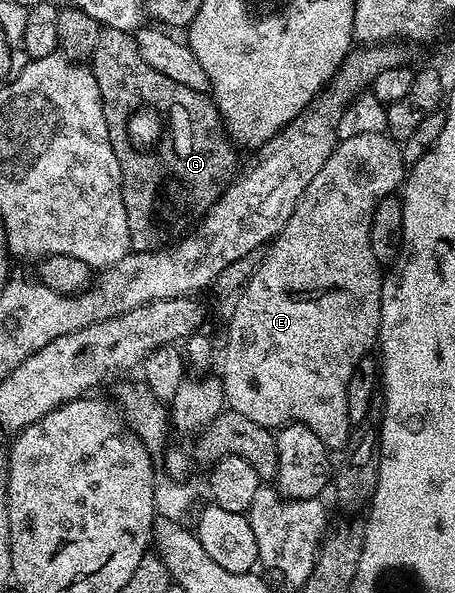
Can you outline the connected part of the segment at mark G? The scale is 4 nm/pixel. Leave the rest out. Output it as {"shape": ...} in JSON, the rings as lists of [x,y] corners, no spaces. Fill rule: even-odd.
{"shape":[[[102,28],[99,43],[95,43],[91,68],[108,105],[109,124],[115,130],[113,146],[118,159],[122,162],[121,190],[123,207],[127,207],[129,240],[132,248],[137,251],[164,249],[186,231],[192,230],[208,213],[209,208],[223,196],[225,188],[233,182],[239,172],[238,146],[225,129],[225,121],[221,117],[221,112],[217,110],[212,96],[209,93],[191,91],[175,79],[167,79],[167,75],[155,71],[155,67],[151,67],[151,63],[147,63],[139,53],[137,43],[129,43],[127,49],[127,33],[118,29]],[[134,105],[153,105],[153,109],[157,109],[153,117],[161,117],[161,130],[165,131],[162,137],[150,133],[146,139],[139,133],[129,131],[138,129],[137,125],[129,125],[129,109]],[[152,144],[161,145],[161,153],[156,153]]]}

